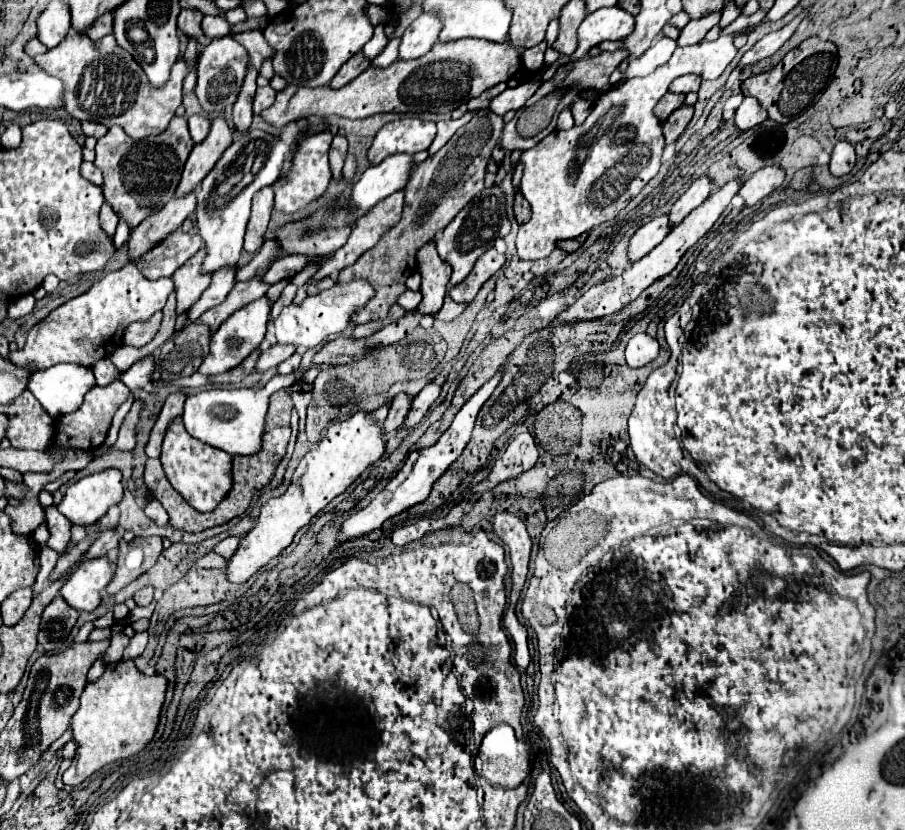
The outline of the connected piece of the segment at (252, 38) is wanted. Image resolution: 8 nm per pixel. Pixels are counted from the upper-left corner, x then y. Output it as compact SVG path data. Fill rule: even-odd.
M252 30L252 32L236 34L234 40L238 40L238 42L250 52L252 64L254 64L256 68L260 68L264 60L274 58L274 54L276 54L276 50L274 50L272 46L268 46L268 42L264 40L264 36L262 36L260 30Z

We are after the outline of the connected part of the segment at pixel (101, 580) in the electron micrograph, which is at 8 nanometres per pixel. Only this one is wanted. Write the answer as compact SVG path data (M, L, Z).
M106 558L82 562L80 568L62 586L60 596L78 612L92 612L100 606L102 592L114 576L114 564Z

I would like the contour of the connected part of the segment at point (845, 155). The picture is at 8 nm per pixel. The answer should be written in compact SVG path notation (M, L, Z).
M838 142L834 152L832 152L832 160L830 160L830 172L834 176L844 176L848 174L856 164L856 152L854 146L850 142Z

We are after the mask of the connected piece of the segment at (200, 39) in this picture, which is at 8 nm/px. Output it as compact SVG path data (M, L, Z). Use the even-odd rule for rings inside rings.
M182 10L178 16L178 28L188 36L194 38L200 46L210 44L212 40L208 40L202 32L201 22L204 15L199 10Z

